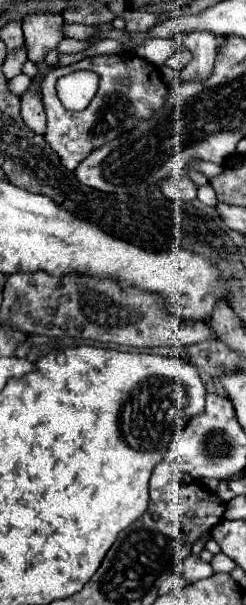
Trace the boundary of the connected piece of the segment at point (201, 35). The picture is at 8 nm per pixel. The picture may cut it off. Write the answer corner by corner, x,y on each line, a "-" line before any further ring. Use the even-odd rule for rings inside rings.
192,31
186,37
176,37
180,49
192,53
192,61
180,71
184,81
204,81
212,75
216,63
216,35
208,31

